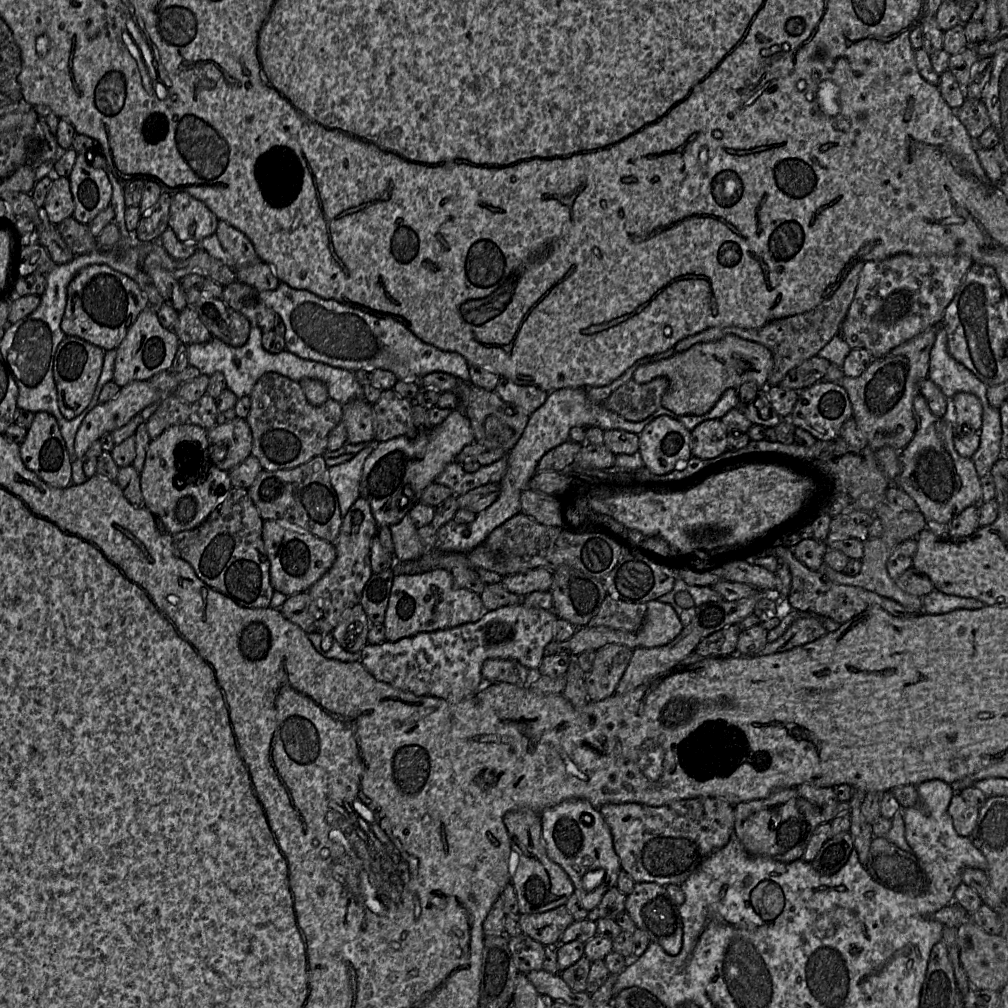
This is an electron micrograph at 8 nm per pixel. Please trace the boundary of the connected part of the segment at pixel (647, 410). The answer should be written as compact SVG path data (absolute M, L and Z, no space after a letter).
M657 377L644 384L631 379L601 404L628 421L640 422L662 407L661 400L668 387L669 381L665 377Z

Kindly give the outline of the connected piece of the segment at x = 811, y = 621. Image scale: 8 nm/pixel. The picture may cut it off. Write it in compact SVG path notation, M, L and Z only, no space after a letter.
M799 614L798 617L794 620L794 622L790 625L790 627L784 632L784 634L780 636L776 641L767 643L766 646L758 653L758 655L765 656L765 655L788 651L795 647L813 642L818 638L824 636L827 633L827 631L821 623L821 618L826 618L826 617L819 617L814 614Z

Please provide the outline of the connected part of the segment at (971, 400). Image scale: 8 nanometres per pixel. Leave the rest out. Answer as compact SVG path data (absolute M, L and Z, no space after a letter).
M958 392L952 399L953 412L951 423L953 433L965 436L972 433L979 434L982 425L982 406L980 400L971 393Z

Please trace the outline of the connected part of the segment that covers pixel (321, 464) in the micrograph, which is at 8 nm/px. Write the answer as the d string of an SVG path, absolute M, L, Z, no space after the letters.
M323 455L291 469L263 469L247 490L264 521L273 520L289 528L300 529L329 543L336 541L342 516Z

